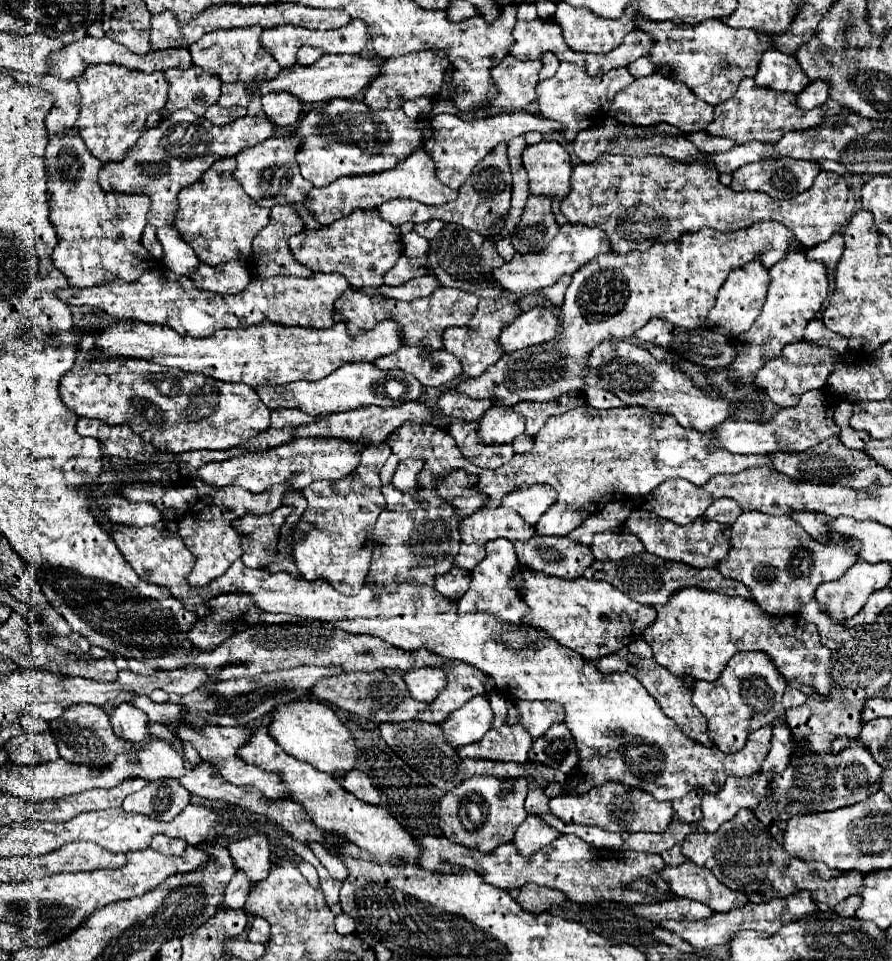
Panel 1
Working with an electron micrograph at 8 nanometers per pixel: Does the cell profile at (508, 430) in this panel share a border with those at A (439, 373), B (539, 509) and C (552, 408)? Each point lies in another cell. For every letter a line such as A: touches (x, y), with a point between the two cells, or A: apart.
A: apart
B: apart
C: touches (520, 415)

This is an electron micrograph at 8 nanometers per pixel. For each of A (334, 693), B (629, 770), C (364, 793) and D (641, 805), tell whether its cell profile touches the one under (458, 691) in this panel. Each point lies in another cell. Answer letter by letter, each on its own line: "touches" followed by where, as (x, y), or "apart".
A: touches (422, 712)
B: touches (470, 665)
C: apart
D: apart

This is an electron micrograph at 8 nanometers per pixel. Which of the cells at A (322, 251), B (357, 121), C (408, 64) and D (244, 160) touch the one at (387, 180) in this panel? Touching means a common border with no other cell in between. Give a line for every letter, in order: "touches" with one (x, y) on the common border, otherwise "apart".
A: touches (348, 214)
B: touches (406, 158)
C: apart
D: touches (309, 193)

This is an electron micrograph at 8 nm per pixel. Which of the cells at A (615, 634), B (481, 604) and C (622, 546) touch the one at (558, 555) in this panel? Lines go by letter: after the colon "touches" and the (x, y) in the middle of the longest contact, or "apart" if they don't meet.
A: touches (550, 574)
B: touches (516, 554)
C: touches (591, 552)

